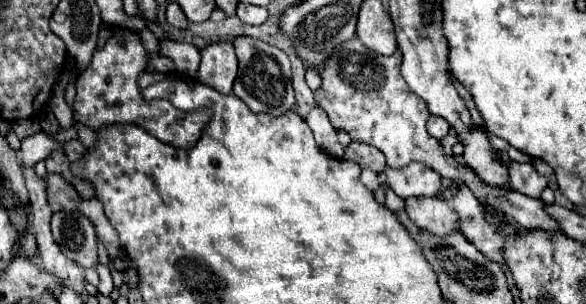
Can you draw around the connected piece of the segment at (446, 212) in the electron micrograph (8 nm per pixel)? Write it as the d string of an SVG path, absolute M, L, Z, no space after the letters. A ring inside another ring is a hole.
M410 197L406 199L406 213L420 227L438 237L460 231L458 213L438 197Z

